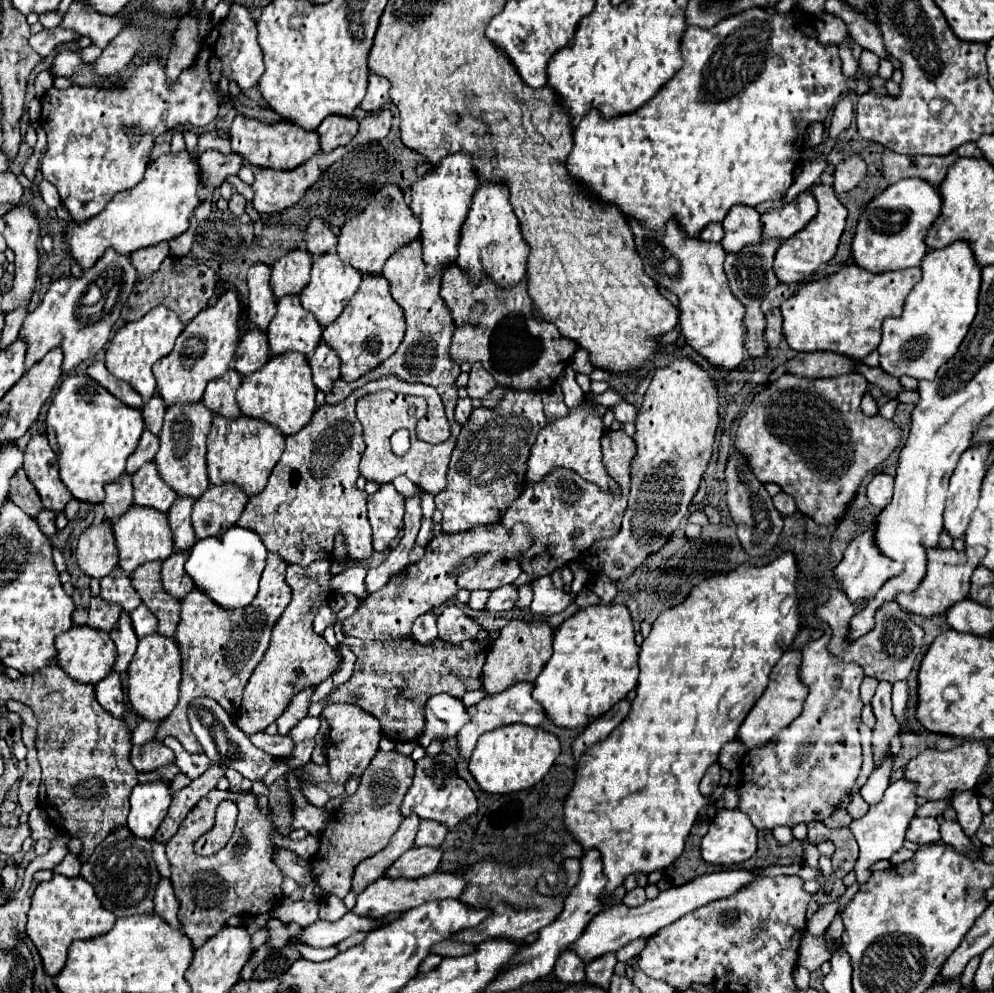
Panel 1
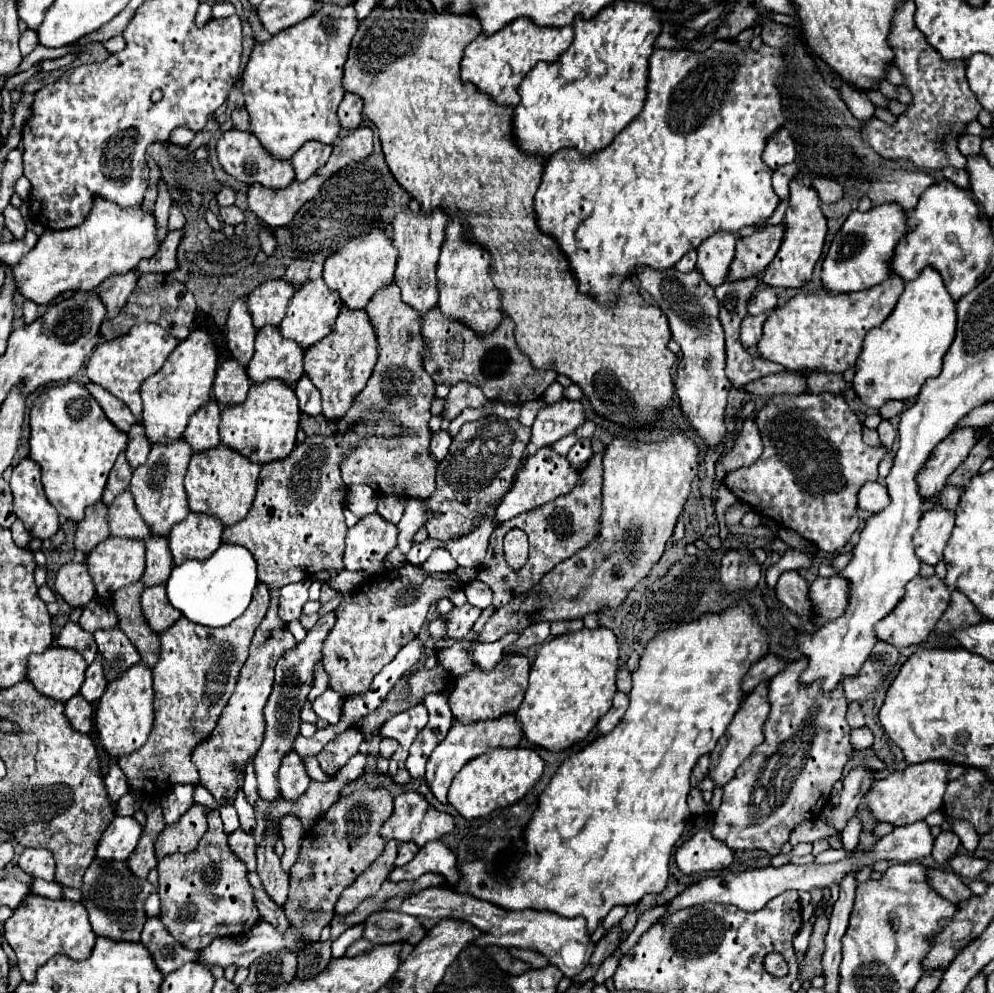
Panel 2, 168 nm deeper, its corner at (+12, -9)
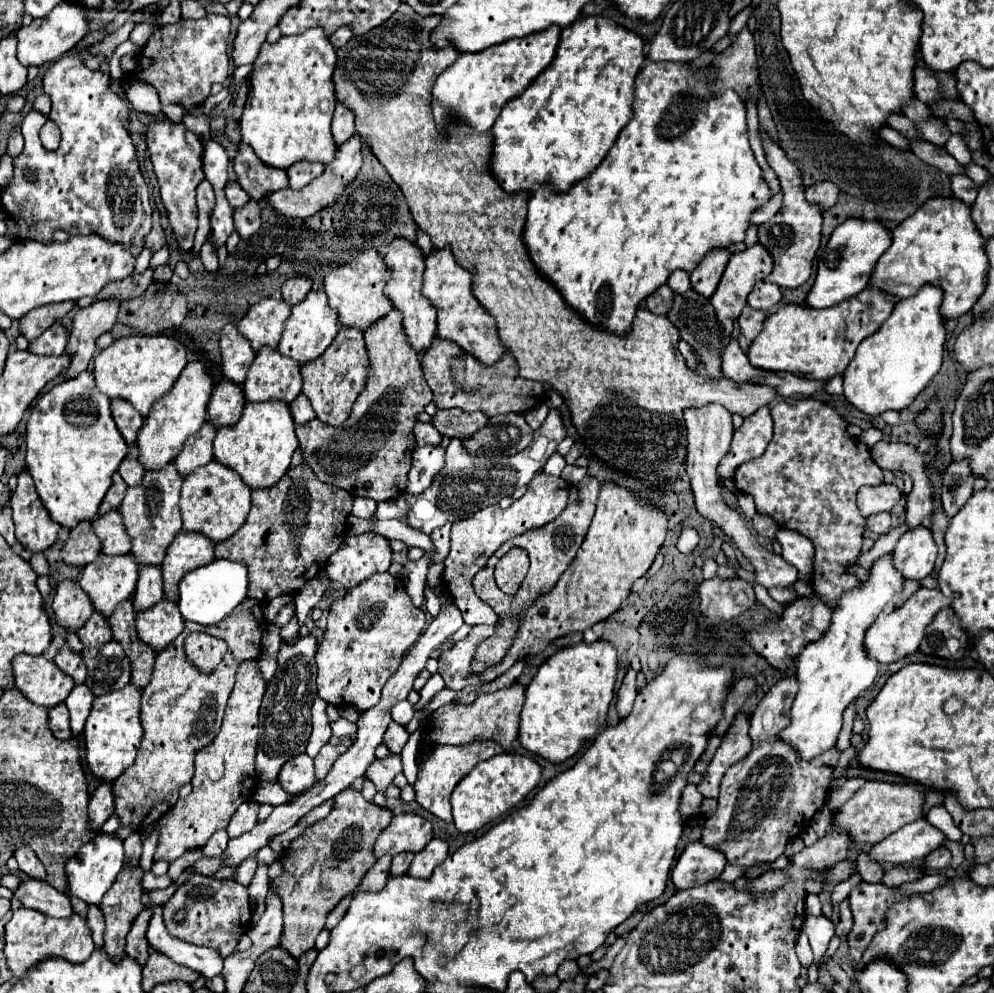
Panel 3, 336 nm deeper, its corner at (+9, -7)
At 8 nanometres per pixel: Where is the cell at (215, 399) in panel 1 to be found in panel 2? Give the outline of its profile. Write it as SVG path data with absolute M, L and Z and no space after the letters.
M210 400L204 410L198 410L184 432L184 442L192 446L192 452L202 452L218 446L218 422L220 422L220 406Z

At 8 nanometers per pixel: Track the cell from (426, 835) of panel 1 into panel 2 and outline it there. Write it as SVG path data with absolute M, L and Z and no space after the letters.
M412 842L400 844L400 846L398 846L398 858L396 858L394 866L404 866L404 864L408 864L408 862L416 856L418 850L420 850L420 848L418 848L416 844L412 844Z

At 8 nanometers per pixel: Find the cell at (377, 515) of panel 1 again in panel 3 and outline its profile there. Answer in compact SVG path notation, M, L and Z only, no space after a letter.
M367 532L367 534L347 534L339 552L335 552L331 556L331 560L327 560L325 570L329 572L329 578L333 580L333 590L349 590L355 584L359 584L361 580L369 578L375 572L385 572L391 566L391 544L389 538L375 534L375 532Z

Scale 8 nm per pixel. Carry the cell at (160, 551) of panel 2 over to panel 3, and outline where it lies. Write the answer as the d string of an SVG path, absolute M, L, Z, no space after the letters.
M147 564L147 568L139 570L139 582L137 582L137 590L133 594L135 610L141 612L141 610L157 604L163 596L165 596L165 592L163 592L161 566L155 568L155 566Z

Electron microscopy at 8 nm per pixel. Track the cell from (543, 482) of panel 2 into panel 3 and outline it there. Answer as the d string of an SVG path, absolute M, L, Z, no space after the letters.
M541 470L533 476L531 484L527 486L527 492L519 500L515 500L509 508L498 510L497 505L489 506L475 512L473 516L469 516L465 520L457 520L453 524L451 550L449 550L449 556L445 558L443 584L445 584L445 590L455 598L455 604L463 612L463 620L467 624L477 626L477 624L495 624L497 622L497 614L489 608L489 604L485 604L483 600L479 600L479 596L475 596L475 590L471 586L471 576L475 576L487 564L487 558L505 540L509 540L517 534L523 534L529 528L539 528L539 526L551 522L553 518L557 518L569 500L569 490L565 490L565 488L567 488L567 482L563 478L545 474Z

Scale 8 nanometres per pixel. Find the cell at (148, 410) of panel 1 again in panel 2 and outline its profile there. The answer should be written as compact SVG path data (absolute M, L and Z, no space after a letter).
M136 424L132 426L132 430L128 432L128 448L126 448L126 462L130 468L138 468L140 464L146 462L148 458L148 452L150 452L150 444L148 440L144 438L144 432L142 432L142 424Z

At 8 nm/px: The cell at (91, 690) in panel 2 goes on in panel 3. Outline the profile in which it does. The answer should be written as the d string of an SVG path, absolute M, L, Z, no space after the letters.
M77 684L73 688L73 692L67 696L65 704L67 704L69 714L71 714L71 730L73 730L73 736L77 736L83 730L83 724L85 724L89 712L91 712L93 700L95 700L95 696L87 688L87 684Z

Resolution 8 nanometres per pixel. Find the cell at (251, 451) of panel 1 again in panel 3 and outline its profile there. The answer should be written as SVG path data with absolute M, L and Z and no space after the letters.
M211 460L209 464L195 468L195 472L183 480L179 506L185 532L201 532L213 542L221 542L243 526L251 510L251 490L239 480L239 476L235 476L235 472L231 472L231 468L223 468L223 464Z

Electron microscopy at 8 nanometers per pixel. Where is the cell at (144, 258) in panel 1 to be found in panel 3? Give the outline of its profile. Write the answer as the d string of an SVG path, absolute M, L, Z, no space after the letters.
M107 298L107 300L95 300L91 306L77 310L73 318L69 344L65 348L65 352L73 356L71 366L65 372L67 378L73 378L89 368L89 362L95 354L95 340L111 330L111 326L117 320L119 304L121 302L115 298Z

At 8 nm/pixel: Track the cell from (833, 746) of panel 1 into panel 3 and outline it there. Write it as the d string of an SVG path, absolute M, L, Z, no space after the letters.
M787 676L771 686L751 714L749 736L753 750L747 758L733 764L721 782L717 812L705 822L701 842L717 848L727 856L729 864L755 866L755 862L773 862L783 852L789 840L803 832L811 818L825 806L833 774L839 762L839 748L815 756L809 764L799 760L799 752L787 746L779 732L791 722L791 700L799 690L795 676Z

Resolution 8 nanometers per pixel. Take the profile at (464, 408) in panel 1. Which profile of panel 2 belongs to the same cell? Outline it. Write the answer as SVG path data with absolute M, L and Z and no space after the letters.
M438 430L438 432L432 436L428 450L430 450L430 454L432 454L432 458L434 458L436 462L440 462L440 460L448 454L450 442L452 442L452 438L448 436L446 430Z

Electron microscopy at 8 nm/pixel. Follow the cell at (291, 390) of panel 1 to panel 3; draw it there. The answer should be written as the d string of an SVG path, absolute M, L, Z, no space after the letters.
M265 400L247 404L235 426L221 426L213 442L215 460L239 472L245 484L251 488L273 486L289 468L291 456L299 440L295 436L295 420L291 420L289 404L281 400Z

